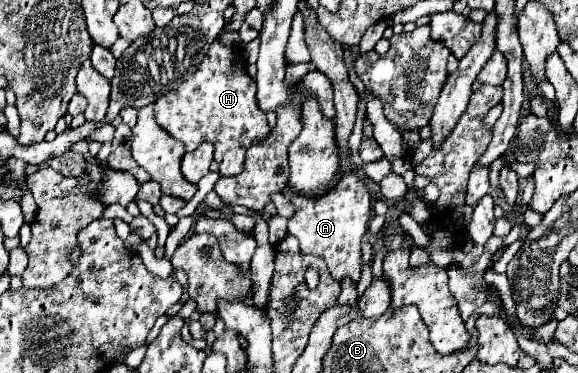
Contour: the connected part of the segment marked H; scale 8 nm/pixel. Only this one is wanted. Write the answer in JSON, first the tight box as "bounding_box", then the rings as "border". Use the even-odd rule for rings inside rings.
{"bounding_box":[155,41,269,175],"border":[[[217,41],[211,43],[205,59],[189,81],[155,101],[155,119],[173,139],[185,143],[185,151],[193,151],[203,141],[211,141],[215,145],[215,159],[221,165],[221,175],[241,173],[245,151],[253,141],[269,133],[265,113],[259,111],[255,99],[255,81],[245,71],[241,51]]]}

